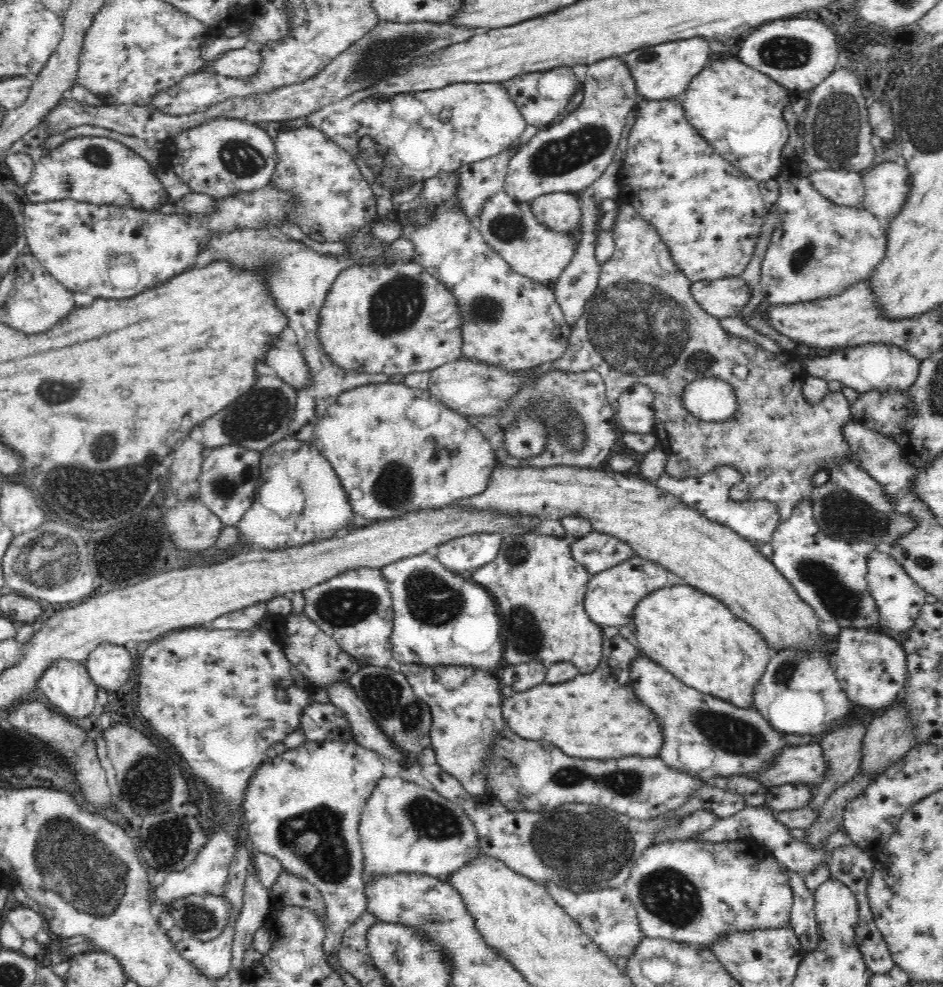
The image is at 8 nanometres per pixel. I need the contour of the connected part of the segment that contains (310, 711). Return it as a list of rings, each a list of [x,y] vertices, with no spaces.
[[[311,701],[300,718],[300,729],[308,741],[352,741],[349,722],[344,713],[331,702]]]

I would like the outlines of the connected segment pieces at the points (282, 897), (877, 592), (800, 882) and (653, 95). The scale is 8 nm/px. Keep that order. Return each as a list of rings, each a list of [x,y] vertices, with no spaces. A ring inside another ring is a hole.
[[[282,870],[276,884],[272,886],[270,896],[274,902],[284,905],[303,906],[313,910],[319,918],[326,919],[326,901],[324,895],[305,878]]]
[[[878,549],[869,552],[866,560],[866,580],[871,596],[876,600],[879,612],[879,623],[873,629],[888,636],[902,639],[908,630],[916,624],[920,610],[926,604],[927,593],[904,570],[894,558]]]
[[[785,868],[785,873],[794,895],[789,924],[800,940],[802,949],[814,952],[822,940],[815,917],[814,893],[806,886],[805,878],[799,872]]]
[[[702,37],[687,40],[676,40],[634,50],[624,56],[626,65],[636,85],[636,92],[648,100],[674,99],[683,95],[690,86],[692,78],[700,74],[702,68],[708,64],[710,48],[708,41]]]

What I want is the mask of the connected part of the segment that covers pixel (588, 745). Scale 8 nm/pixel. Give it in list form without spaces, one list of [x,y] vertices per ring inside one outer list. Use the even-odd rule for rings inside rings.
[[[617,635],[611,638],[605,637],[603,639],[603,655],[594,672],[590,671],[590,674],[576,676],[576,678],[572,678],[572,680],[568,680],[568,682],[562,682],[562,684],[538,684],[538,686],[534,686],[534,688],[530,688],[530,690],[526,690],[526,692],[516,692],[514,696],[510,696],[508,698],[503,697],[502,714],[507,727],[516,735],[524,738],[524,740],[546,740],[546,742],[552,742],[552,744],[556,744],[556,746],[558,746],[564,754],[574,756],[574,758],[600,758],[600,760],[604,760],[604,758],[622,758],[622,756],[659,756],[661,746],[664,744],[664,738],[662,738],[662,730],[660,730],[658,722],[656,722],[656,720],[652,720],[652,718],[650,718],[650,714],[642,716],[642,720],[646,718],[646,728],[644,728],[644,732],[640,734],[640,714],[644,714],[644,712],[638,712],[638,706],[636,706],[636,702],[634,702],[634,700],[630,700],[630,698],[622,698],[622,688],[630,688],[630,684],[628,684],[630,680],[628,680],[628,678],[630,676],[631,662],[639,654],[640,650],[634,643],[633,639],[626,639],[622,637],[622,635]],[[624,708],[634,708],[634,712],[626,714],[626,712],[622,712]]]

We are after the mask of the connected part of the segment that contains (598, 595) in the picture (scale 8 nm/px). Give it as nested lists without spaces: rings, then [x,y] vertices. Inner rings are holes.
[[[635,554],[632,558],[628,558],[628,560],[612,566],[604,572],[598,572],[596,576],[589,578],[585,607],[592,622],[599,624],[602,628],[604,626],[616,626],[619,629],[622,626],[632,626],[634,608],[646,596],[666,586],[667,568],[657,564],[656,576],[652,577],[644,570],[647,562],[650,563],[651,561]]]

